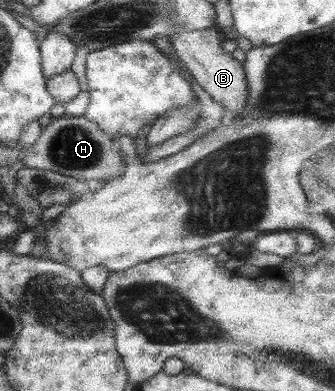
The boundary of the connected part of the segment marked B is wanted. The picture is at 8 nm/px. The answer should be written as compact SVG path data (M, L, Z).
M211 27L204 31L174 30L169 37L177 58L183 62L187 72L193 76L200 88L225 111L236 115L242 112L248 97L244 66L233 58L232 53L223 50L223 34L217 28Z

